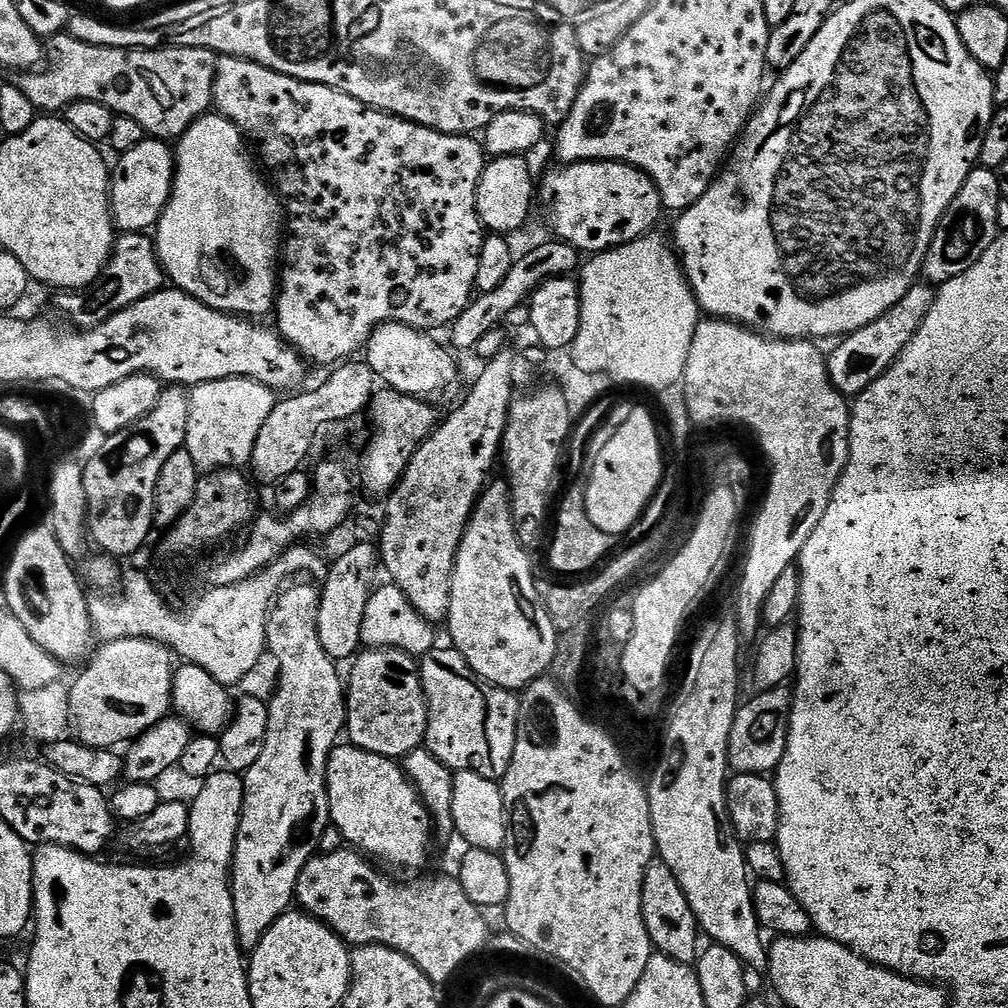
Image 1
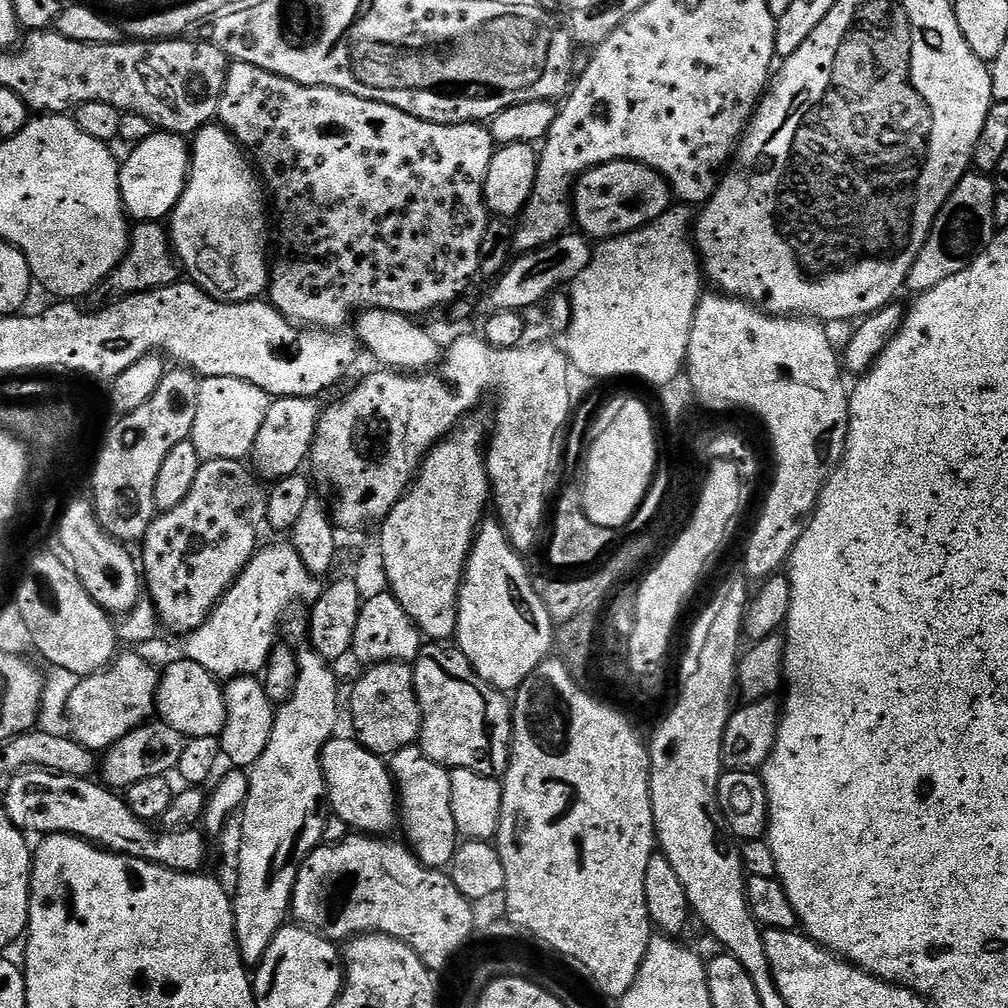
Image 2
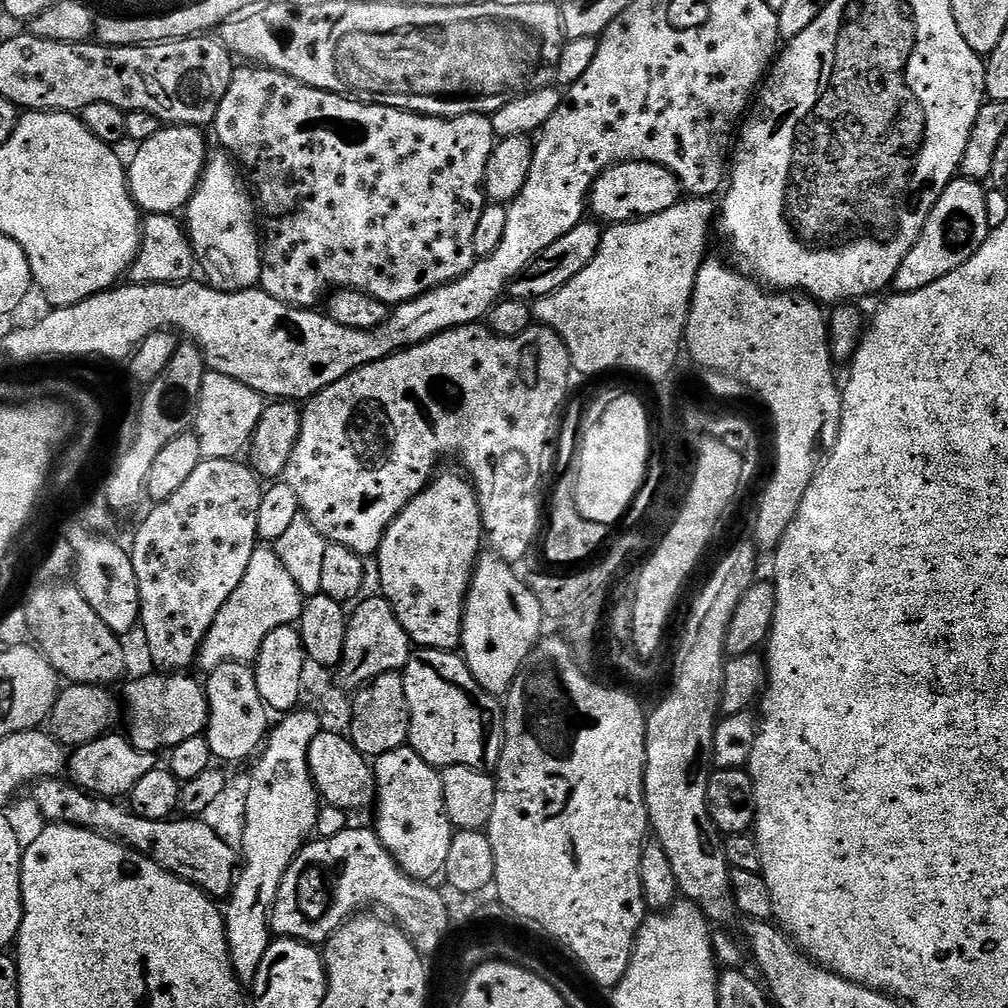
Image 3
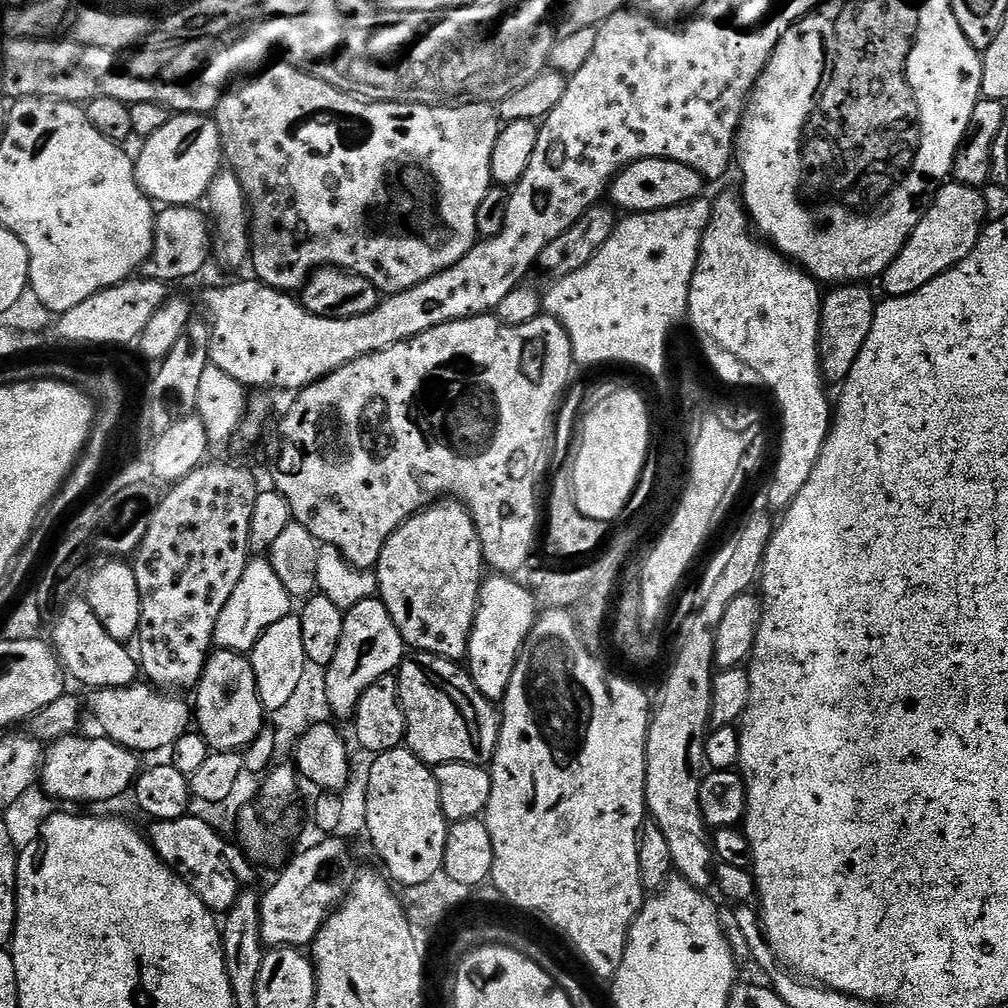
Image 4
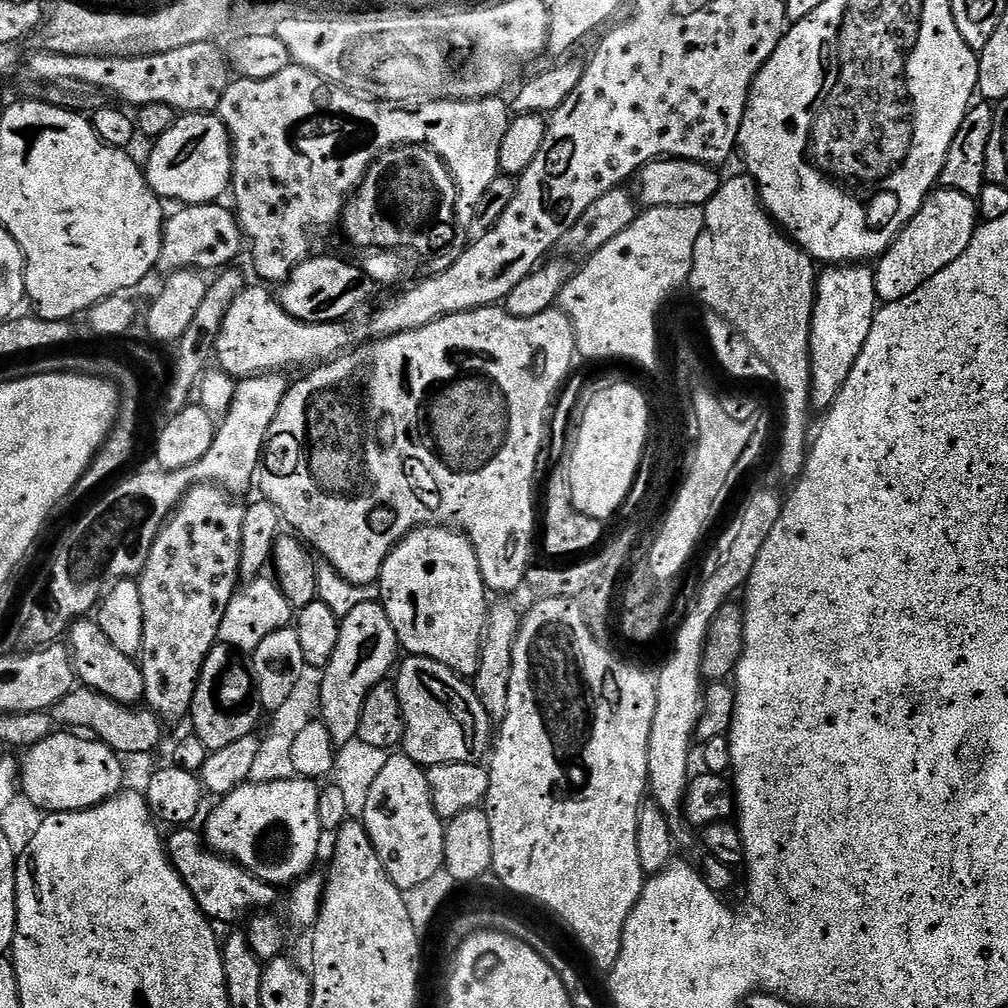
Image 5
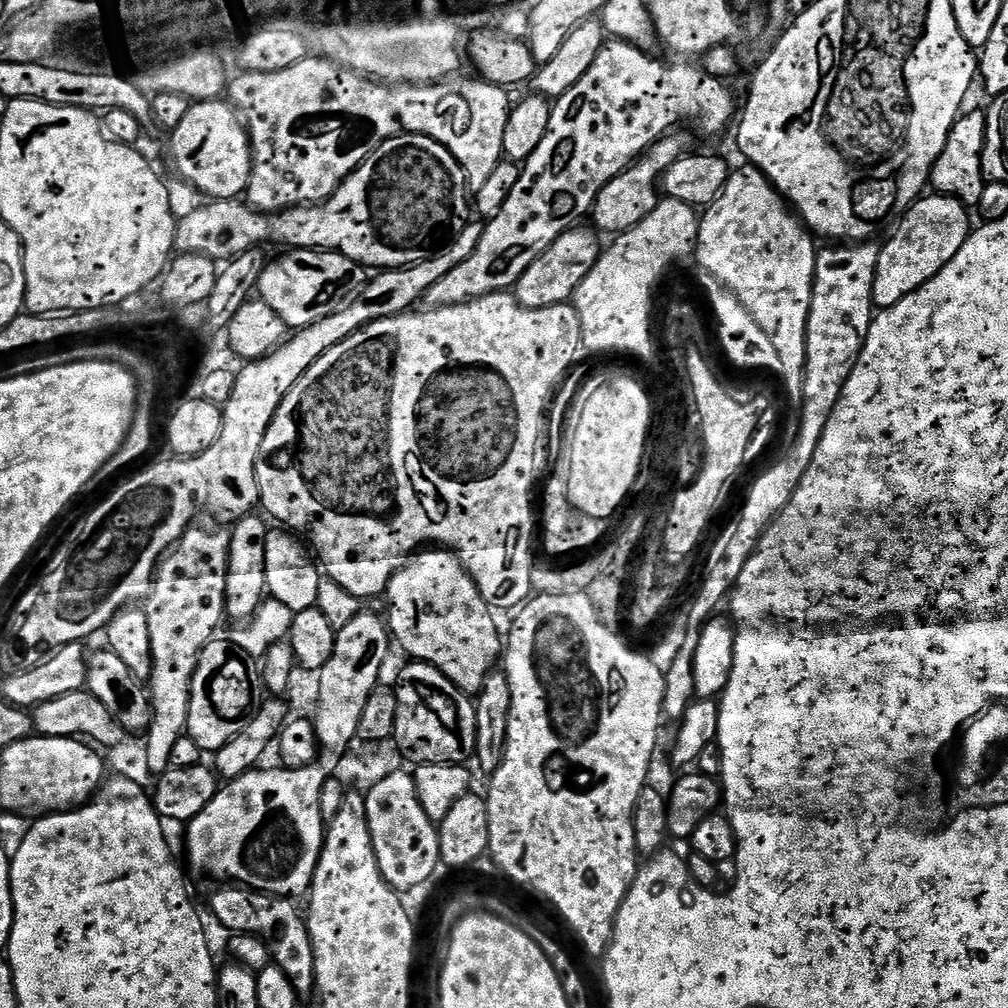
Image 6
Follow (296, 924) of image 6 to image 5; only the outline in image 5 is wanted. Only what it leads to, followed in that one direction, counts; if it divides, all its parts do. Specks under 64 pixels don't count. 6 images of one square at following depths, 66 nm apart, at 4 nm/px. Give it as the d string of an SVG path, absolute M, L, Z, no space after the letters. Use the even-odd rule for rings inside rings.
M180 826L175 829L176 832L172 837L167 837L166 851L172 866L182 878L182 882L186 882L186 886L190 890L190 894L194 894L194 898L198 902L200 909L204 911L205 916L209 920L220 924L236 924L244 915L249 915L248 908L256 908L252 910L268 910L272 903L276 900L277 889L271 884L262 882L254 874L250 874L240 864L235 864L228 857L219 855L208 847L207 843L202 839L199 831L195 832L195 827Z

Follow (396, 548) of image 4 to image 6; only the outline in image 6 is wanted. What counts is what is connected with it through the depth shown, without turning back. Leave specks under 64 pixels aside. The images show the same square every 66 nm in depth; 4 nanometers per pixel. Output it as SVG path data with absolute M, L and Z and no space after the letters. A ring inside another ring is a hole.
M420 550L408 557L393 573L388 583L386 627L391 639L400 643L402 651L413 661L434 666L458 690L479 694L488 673L497 667L502 656L502 628L496 625L493 609L482 598L478 586L462 566L455 552Z

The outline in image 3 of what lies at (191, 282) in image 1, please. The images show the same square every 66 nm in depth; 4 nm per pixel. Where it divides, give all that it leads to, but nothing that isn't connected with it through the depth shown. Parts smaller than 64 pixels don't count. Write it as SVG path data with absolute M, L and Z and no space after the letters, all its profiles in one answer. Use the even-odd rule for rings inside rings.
M209 155L196 193L186 205L186 231L203 279L220 292L241 292L259 285L262 232L256 229L258 208L241 169L231 156L219 155Z

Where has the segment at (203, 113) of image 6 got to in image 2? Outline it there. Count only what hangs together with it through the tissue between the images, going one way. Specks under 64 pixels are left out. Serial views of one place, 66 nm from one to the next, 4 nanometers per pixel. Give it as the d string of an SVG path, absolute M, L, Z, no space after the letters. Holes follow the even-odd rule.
M153 131L150 138L131 149L128 161L120 164L120 193L124 199L125 213L133 221L163 221L171 217L176 203L188 185L190 144L175 132Z

